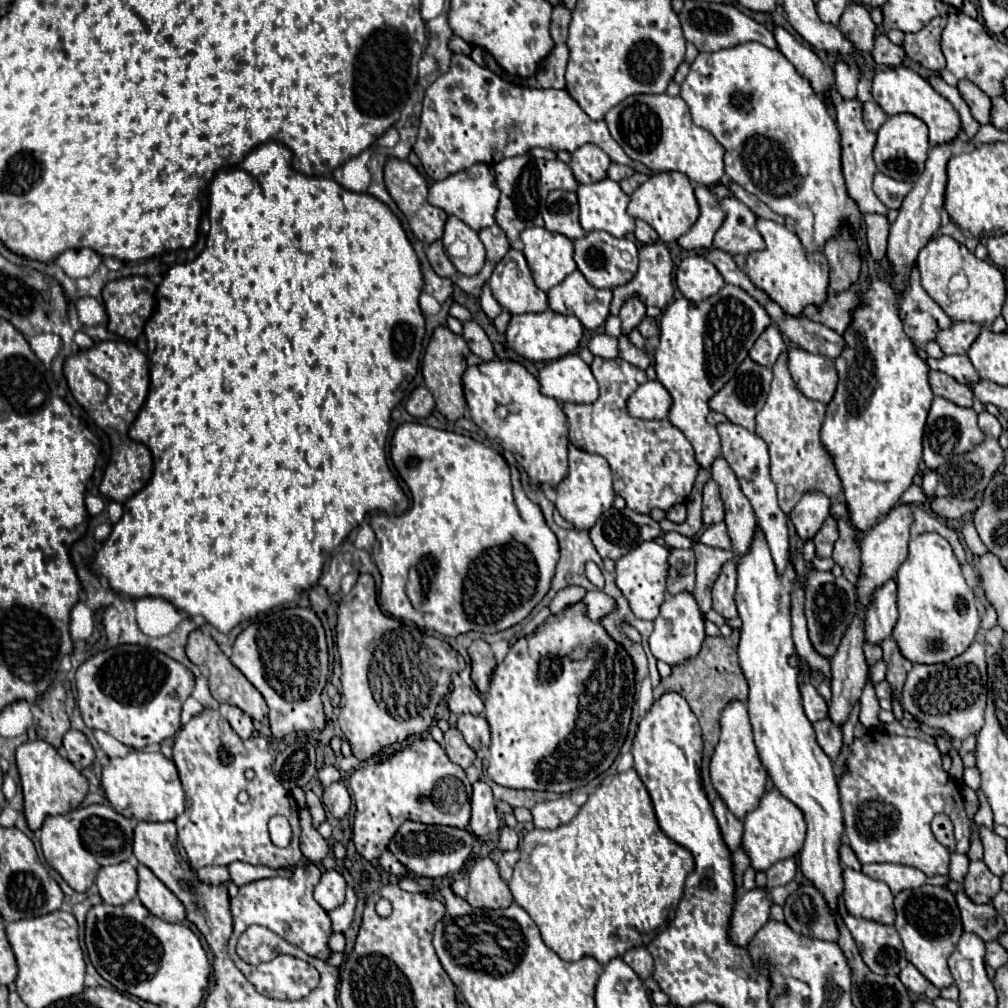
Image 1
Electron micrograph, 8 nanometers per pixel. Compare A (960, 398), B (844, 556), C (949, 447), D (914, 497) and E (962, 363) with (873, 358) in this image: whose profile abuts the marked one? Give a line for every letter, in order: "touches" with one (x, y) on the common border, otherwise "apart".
A: touches (929, 384)
B: touches (853, 529)
C: touches (923, 430)
D: touches (904, 491)
E: touches (922, 359)

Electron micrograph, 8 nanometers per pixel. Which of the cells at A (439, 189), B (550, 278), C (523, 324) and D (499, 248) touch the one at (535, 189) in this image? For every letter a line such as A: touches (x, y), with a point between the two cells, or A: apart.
A: touches (499, 194)
B: touches (526, 229)
C: apart
D: touches (505, 234)

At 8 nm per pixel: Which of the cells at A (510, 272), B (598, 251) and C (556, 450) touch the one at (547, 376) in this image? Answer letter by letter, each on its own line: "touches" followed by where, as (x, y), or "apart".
A: apart
B: apart
C: touches (547, 395)

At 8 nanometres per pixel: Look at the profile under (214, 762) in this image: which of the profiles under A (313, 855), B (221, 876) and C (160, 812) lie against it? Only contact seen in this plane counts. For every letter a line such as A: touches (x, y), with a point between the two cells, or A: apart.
A: touches (299, 836)
B: touches (212, 864)
C: touches (181, 787)

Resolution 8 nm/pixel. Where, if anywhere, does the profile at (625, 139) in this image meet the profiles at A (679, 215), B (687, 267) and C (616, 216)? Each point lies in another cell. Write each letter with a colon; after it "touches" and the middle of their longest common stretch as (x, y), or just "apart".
A: touches (676, 170)
B: apart
C: apart

